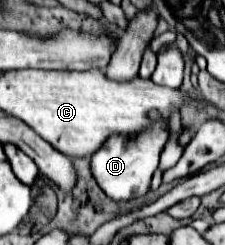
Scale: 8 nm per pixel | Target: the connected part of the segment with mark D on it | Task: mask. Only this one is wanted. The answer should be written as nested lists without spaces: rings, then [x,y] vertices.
[[[156,129],[156,133],[144,133],[144,137],[132,137],[132,141],[128,141],[128,137],[112,137],[112,141],[104,143],[90,157],[90,169],[100,189],[110,199],[116,201],[128,201],[146,195],[150,191],[150,179],[158,167],[158,159],[166,145],[166,139],[168,139],[168,129]]]

